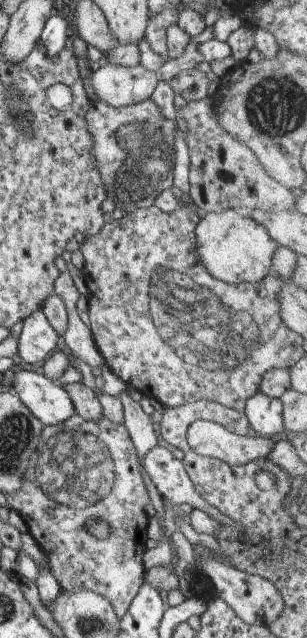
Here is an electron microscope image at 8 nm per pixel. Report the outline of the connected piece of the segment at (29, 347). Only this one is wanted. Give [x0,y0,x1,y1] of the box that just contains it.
[18,310,61,364]

